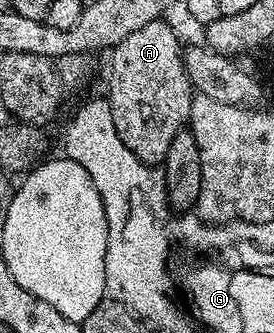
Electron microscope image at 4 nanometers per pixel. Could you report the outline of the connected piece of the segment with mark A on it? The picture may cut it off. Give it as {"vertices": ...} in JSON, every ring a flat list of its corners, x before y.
{"vertices":[[165,19,148,22,148,26,140,26,140,30,128,34,124,42,120,42,109,53,110,56,110,120,112,131,120,134,124,146,140,158,140,162,151,166,163,163,168,154,168,146,172,138,182,128,187,127,195,91,190,86,190,79,182,61,183,45,178,45,178,36,174,28,166,24]]}

